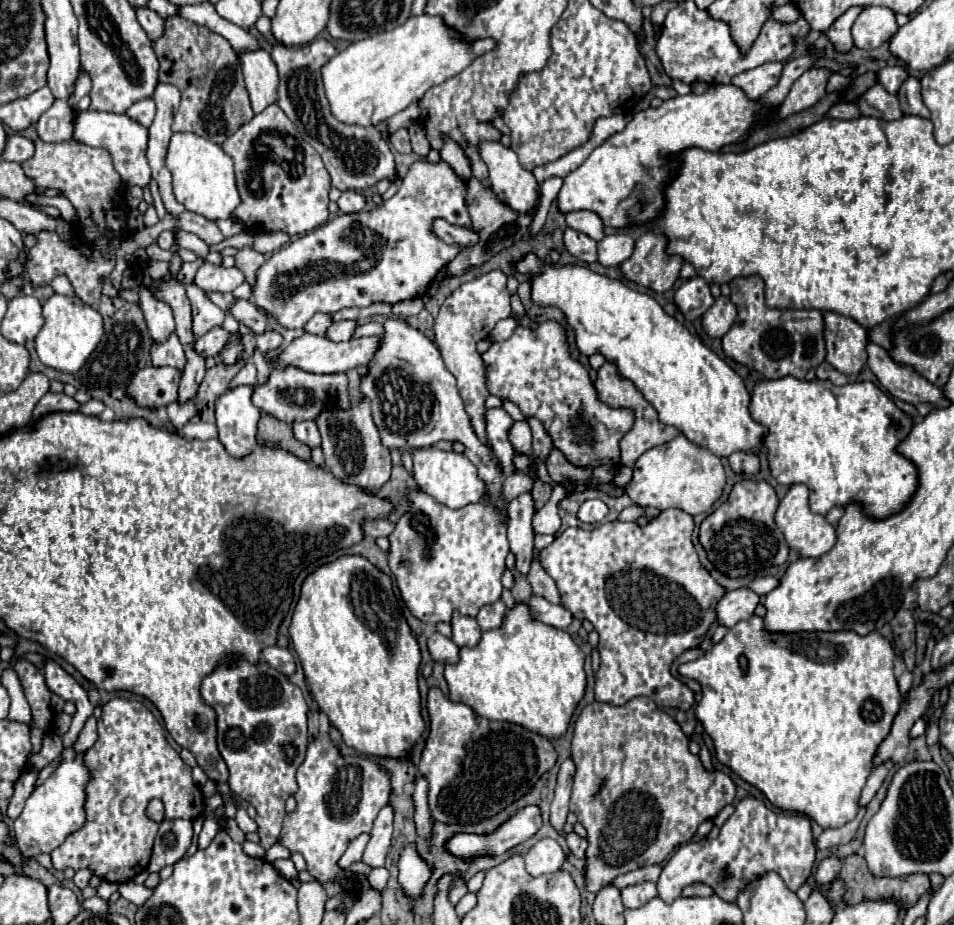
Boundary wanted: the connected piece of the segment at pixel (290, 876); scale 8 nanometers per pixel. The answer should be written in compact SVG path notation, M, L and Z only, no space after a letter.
M276 859L272 865L274 865L274 869L276 869L278 873L282 873L288 881L298 881L298 871L296 871L292 859Z

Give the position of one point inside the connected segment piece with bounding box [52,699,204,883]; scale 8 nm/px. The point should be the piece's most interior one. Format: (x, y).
(131, 763)

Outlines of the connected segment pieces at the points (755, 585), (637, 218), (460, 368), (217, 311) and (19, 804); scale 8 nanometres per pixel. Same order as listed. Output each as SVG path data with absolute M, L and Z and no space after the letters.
M756 577L748 585L748 589L752 589L758 595L766 595L768 591L772 591L772 587L776 587L776 583L778 583L778 579L774 579L774 577Z
M710 85L702 95L678 95L664 101L658 109L638 111L624 131L606 139L564 179L558 193L560 211L588 209L598 213L606 227L642 229L654 223L666 207L666 187L678 171L678 153L690 147L720 151L736 143L760 117L762 105L750 101L734 85Z
M490 271L486 275L480 275L468 283L462 283L442 305L438 311L438 317L434 319L434 345L438 347L446 369L456 377L458 381L458 393L464 401L466 413L470 417L472 429L478 435L478 439L490 447L488 435L486 435L486 399L488 399L488 387L486 387L486 365L476 351L476 343L484 339L494 325L500 319L510 317L510 293L506 289L506 275L502 271Z
M194 283L188 285L188 299L192 303L192 321L194 321L192 331L194 331L194 337L202 337L210 329L220 327L224 323L226 313L218 305L214 305L198 285L194 285Z
M28 767L28 769L20 775L20 779L18 779L16 787L14 787L14 795L12 795L12 799L10 799L10 805L8 805L8 817L16 819L16 817L22 813L26 799L28 799L30 793L34 791L36 779L38 779L38 769L34 769L34 767Z

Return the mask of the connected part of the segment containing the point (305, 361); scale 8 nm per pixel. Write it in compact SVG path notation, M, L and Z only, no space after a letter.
M304 333L302 337L294 339L292 343L288 343L280 355L276 355L274 359L270 359L270 367L298 367L302 371L308 373L344 373L348 369L360 367L360 365L368 365L372 359L372 351L376 351L376 343L380 343L380 337L362 337L362 339L350 339L350 341L342 341L342 343L332 343L330 339L324 339L320 335L312 335L312 333Z

